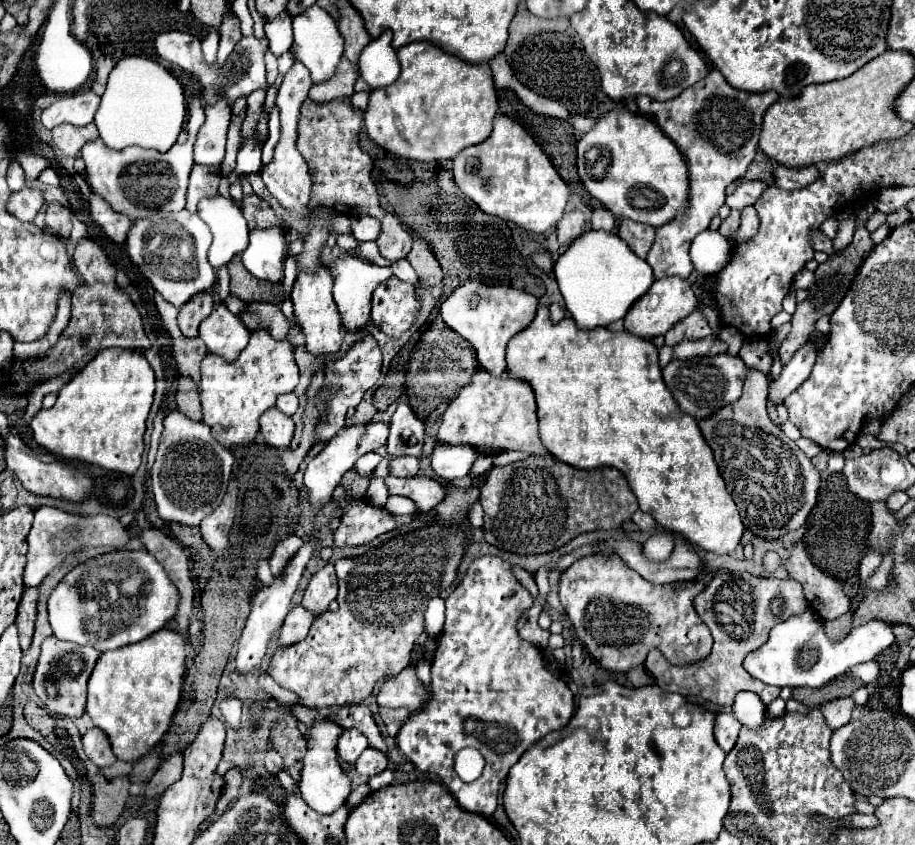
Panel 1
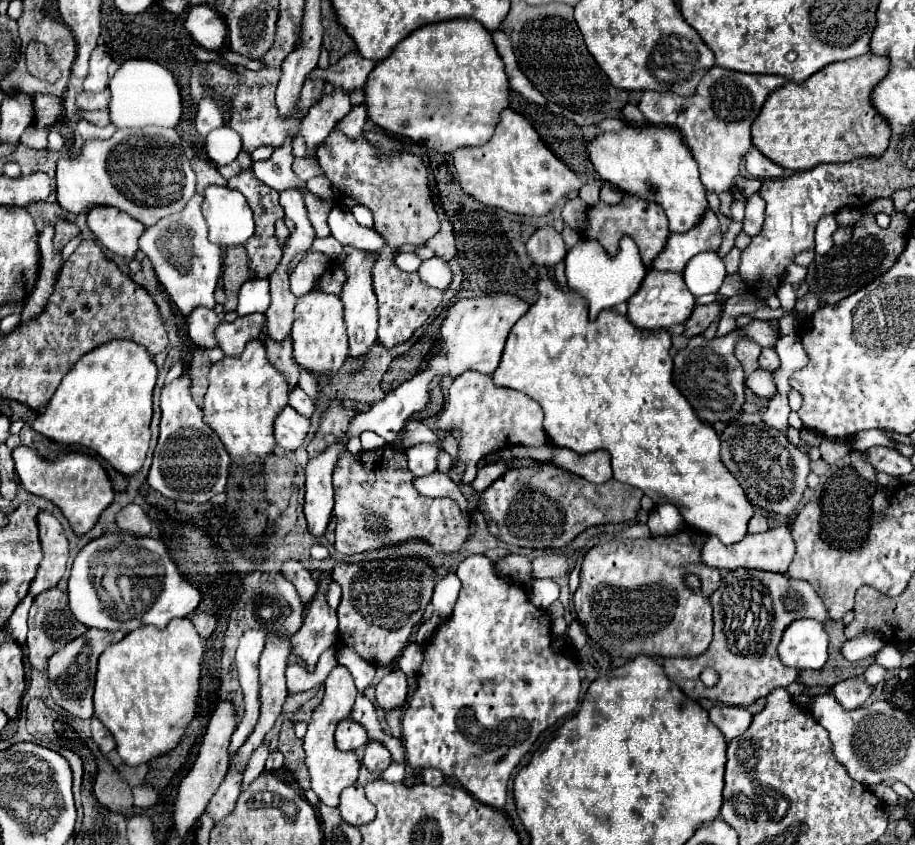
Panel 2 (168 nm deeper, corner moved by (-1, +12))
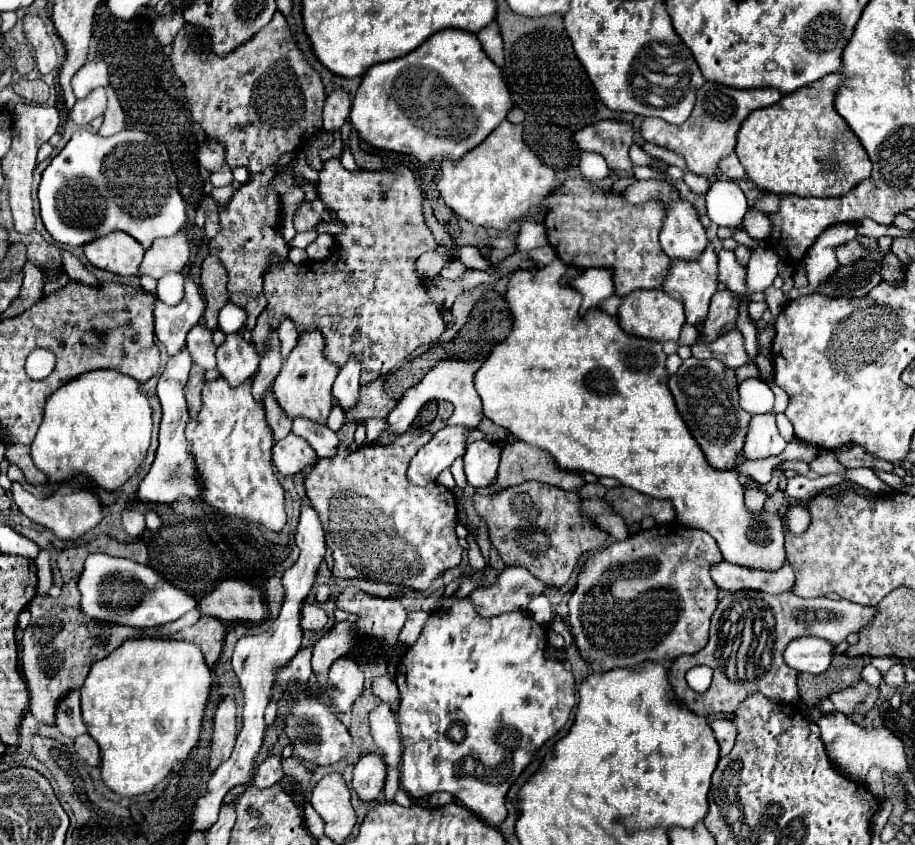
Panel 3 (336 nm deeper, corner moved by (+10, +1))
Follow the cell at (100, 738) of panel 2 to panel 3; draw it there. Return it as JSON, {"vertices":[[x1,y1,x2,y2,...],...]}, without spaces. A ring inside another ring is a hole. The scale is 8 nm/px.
{"vertices":[[83,734,83,736,75,738,75,752,77,752,89,766,99,766,99,764,101,764,101,750,99,750,97,742,95,742,89,734]]}

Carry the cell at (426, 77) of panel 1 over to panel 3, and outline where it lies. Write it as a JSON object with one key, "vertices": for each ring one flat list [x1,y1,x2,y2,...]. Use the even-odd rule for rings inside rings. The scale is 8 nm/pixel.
{"vertices":[[443,30,427,38,419,50,405,54,403,58,371,66,371,70,367,70,361,78,349,120,357,128,359,136,375,148,401,152,419,158,419,162,441,162,447,158,459,160,479,146,505,120,511,106,513,100,501,70,485,56,477,36,463,30],[407,112,419,112,419,126],[429,120,443,120,443,136,433,134,435,124]]}

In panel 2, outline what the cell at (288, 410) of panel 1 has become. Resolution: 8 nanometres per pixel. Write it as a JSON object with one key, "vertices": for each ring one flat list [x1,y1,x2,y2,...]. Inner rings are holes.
{"vertices":[[296,387,294,391,290,391,290,407,294,407,300,415,304,415,304,417,312,417,314,415,314,411,316,411,316,405,314,405,314,401,300,389,300,387]]}

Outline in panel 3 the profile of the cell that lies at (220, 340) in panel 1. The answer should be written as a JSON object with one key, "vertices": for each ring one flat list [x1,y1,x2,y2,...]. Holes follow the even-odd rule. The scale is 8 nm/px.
{"vertices":[[239,332,229,334,225,342,217,348,217,370,231,388,237,388,247,378,253,378,257,366,259,354,255,350,255,344,245,340]]}

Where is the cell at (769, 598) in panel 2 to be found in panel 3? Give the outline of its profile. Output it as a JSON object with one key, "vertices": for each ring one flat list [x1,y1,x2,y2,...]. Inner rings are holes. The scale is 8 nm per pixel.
{"vertices":[[729,592,719,600,717,610,711,616,709,644,697,654,679,656,677,660,673,660,669,668,669,682,673,684,677,700,699,716,707,716,709,712,731,716,753,692,761,692,775,702,795,702,799,698,799,690,795,684,797,670,789,668,783,662,783,650,787,648,787,644,799,636,819,636,837,646,851,632,859,632,871,620,873,612,875,610,871,606,859,606,847,600,805,600,795,596,793,592],[701,664,713,668,713,684,705,694,697,696,697,702,693,702,693,690,687,686,685,674,687,670]]}

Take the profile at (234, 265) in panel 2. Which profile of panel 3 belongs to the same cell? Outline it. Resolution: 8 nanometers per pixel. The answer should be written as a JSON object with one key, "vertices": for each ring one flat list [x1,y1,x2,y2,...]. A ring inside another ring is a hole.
{"vertices":[[209,254,201,264,201,288,205,292,207,302,205,326,209,330,215,330,219,310,227,304,229,294,227,294,227,270,213,254]]}

